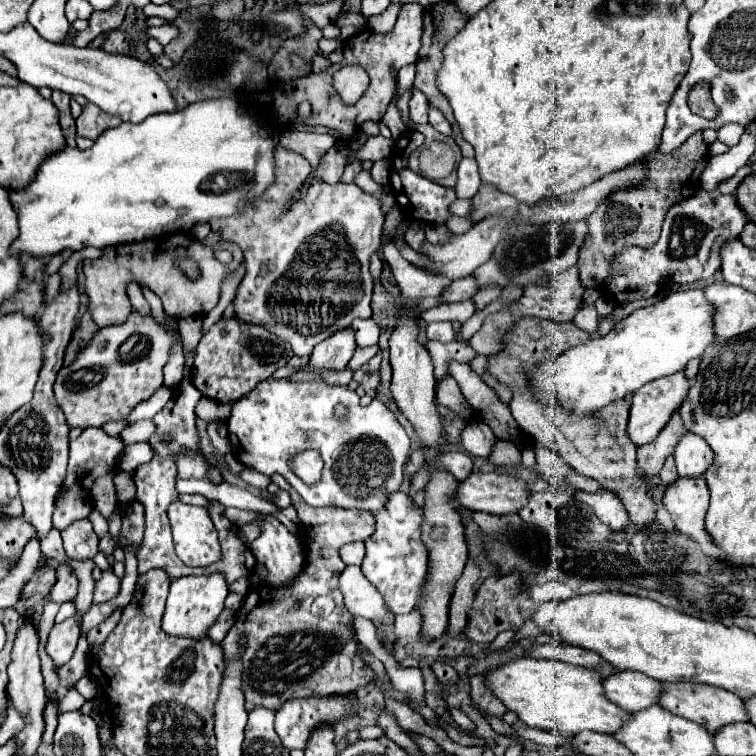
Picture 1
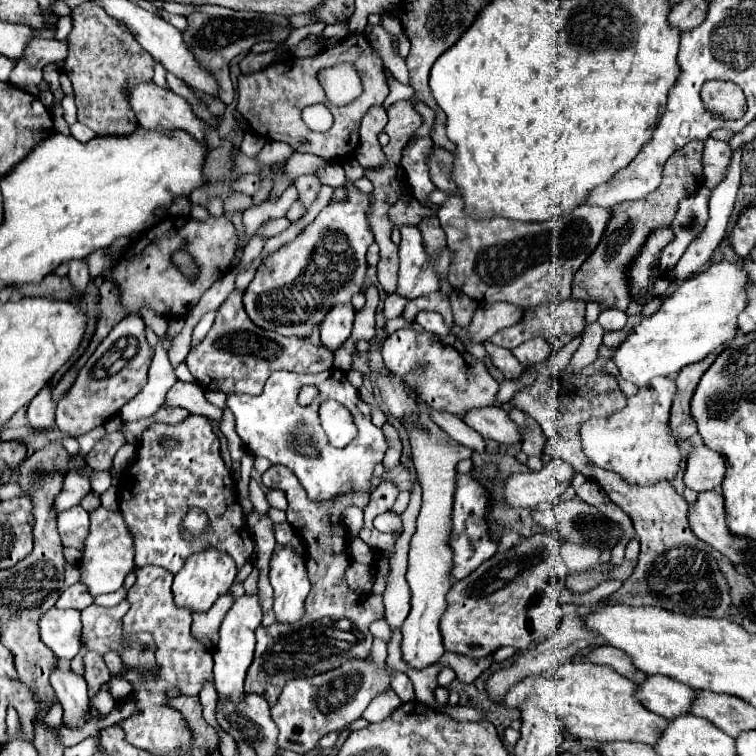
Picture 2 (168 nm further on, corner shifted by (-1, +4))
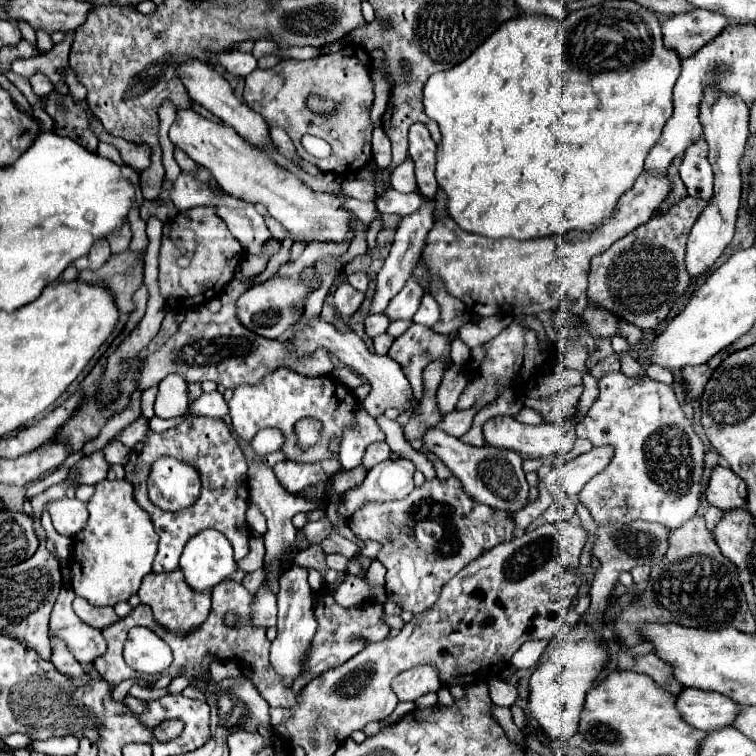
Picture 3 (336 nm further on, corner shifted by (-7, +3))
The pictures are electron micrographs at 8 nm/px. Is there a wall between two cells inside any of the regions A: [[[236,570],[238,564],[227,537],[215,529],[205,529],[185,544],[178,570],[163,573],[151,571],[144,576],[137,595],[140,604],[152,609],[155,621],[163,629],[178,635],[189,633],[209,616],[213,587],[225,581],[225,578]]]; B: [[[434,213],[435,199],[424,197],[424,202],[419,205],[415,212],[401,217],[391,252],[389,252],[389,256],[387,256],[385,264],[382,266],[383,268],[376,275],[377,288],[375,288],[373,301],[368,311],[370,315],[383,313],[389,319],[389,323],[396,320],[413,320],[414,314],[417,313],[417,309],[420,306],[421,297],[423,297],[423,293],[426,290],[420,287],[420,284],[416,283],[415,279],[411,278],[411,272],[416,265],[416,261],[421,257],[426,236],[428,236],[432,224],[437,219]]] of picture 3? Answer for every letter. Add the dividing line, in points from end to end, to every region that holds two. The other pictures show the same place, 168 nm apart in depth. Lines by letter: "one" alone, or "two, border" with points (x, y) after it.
A: two, border (179, 569), (184, 580), (193, 588), (199, 591), (211, 591)
B: two, border (410, 277), (388, 302), (383, 312)

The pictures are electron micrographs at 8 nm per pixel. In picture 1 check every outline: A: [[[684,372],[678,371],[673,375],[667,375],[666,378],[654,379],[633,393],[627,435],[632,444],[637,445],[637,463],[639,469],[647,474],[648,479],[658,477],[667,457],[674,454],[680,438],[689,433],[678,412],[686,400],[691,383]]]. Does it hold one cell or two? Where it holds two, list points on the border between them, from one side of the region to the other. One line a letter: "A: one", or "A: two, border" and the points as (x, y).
A: two, border (677, 411), (667, 420), (654, 438), (647, 443), (637, 446)

